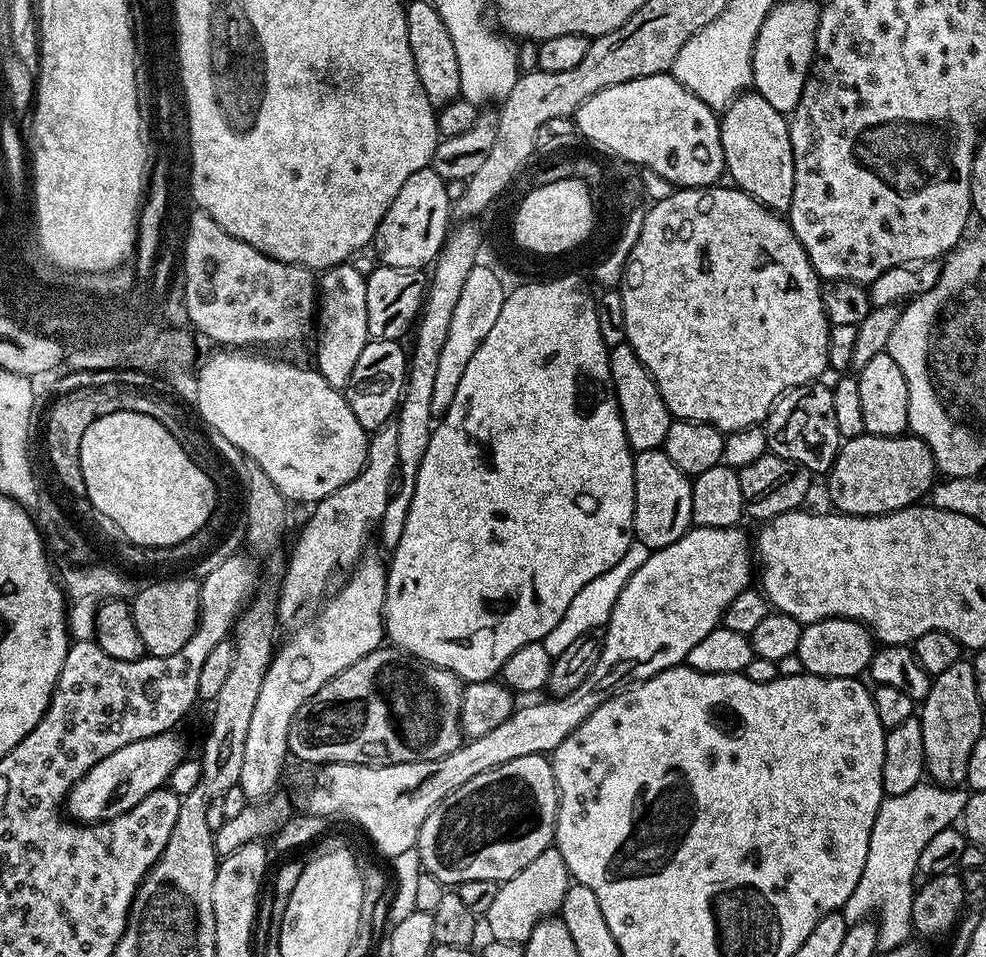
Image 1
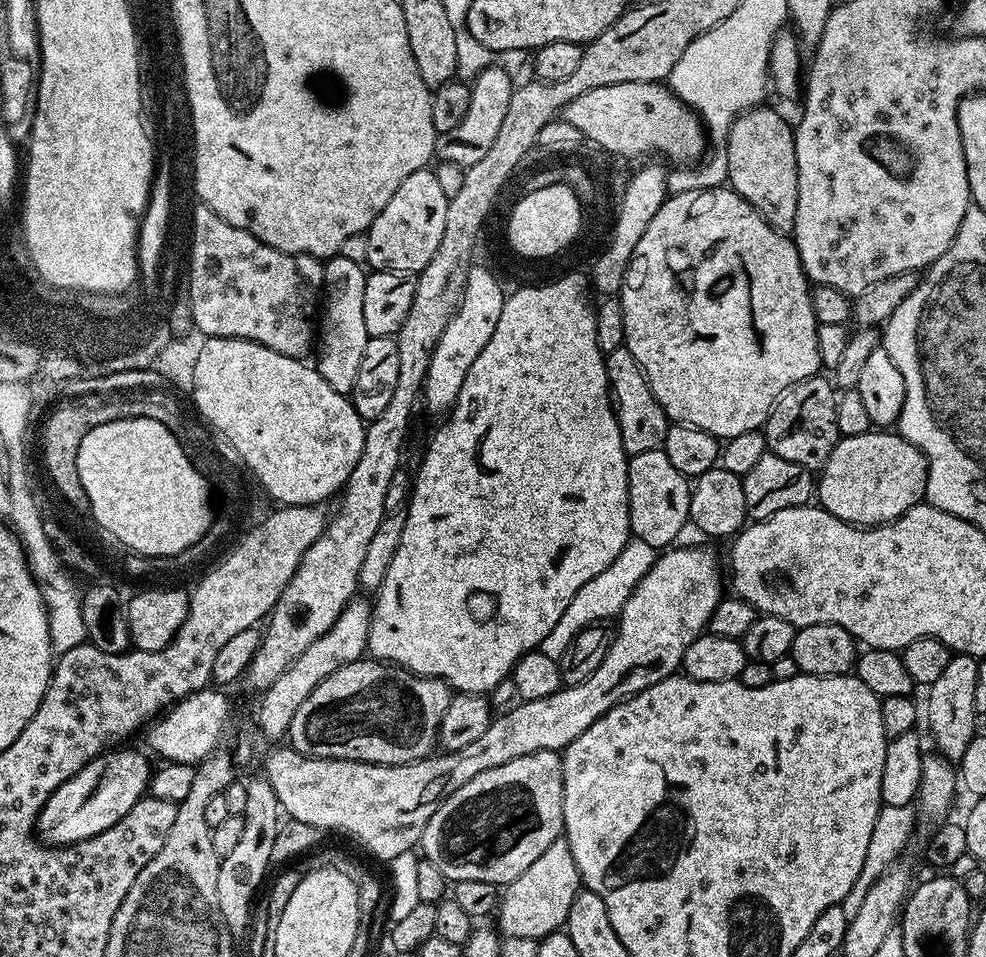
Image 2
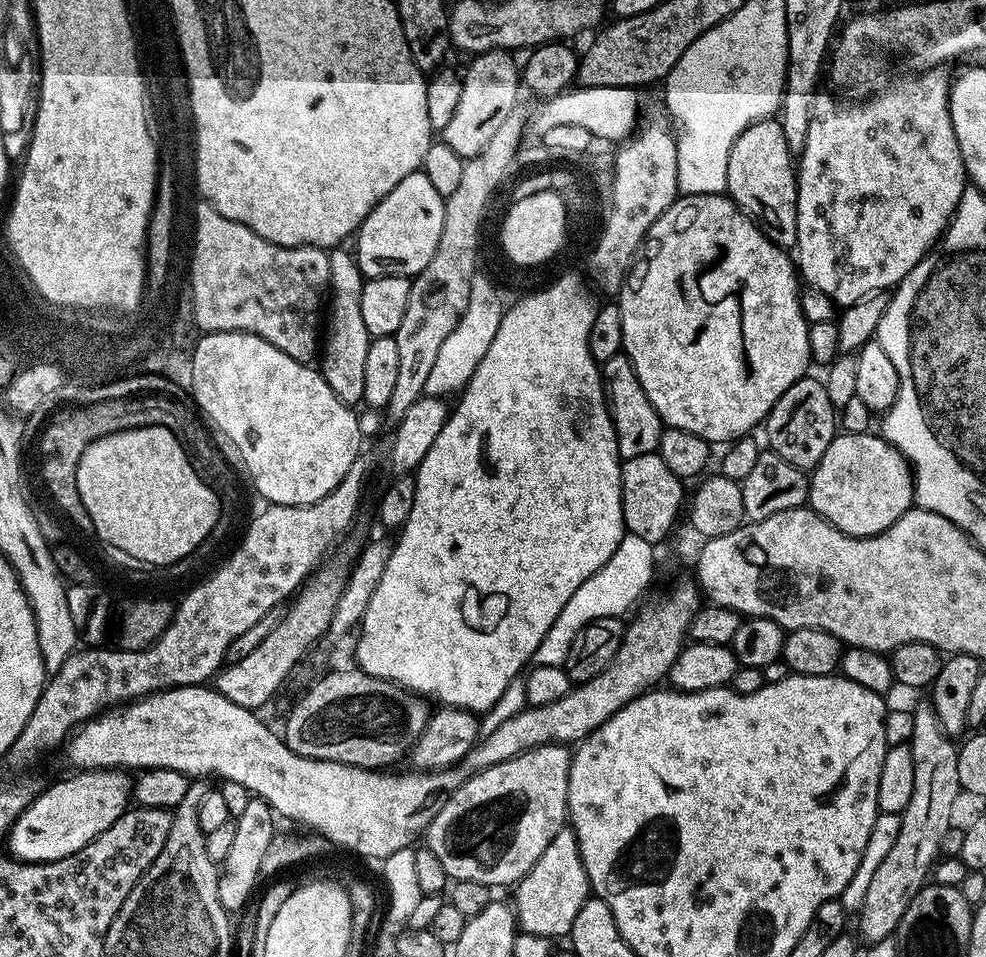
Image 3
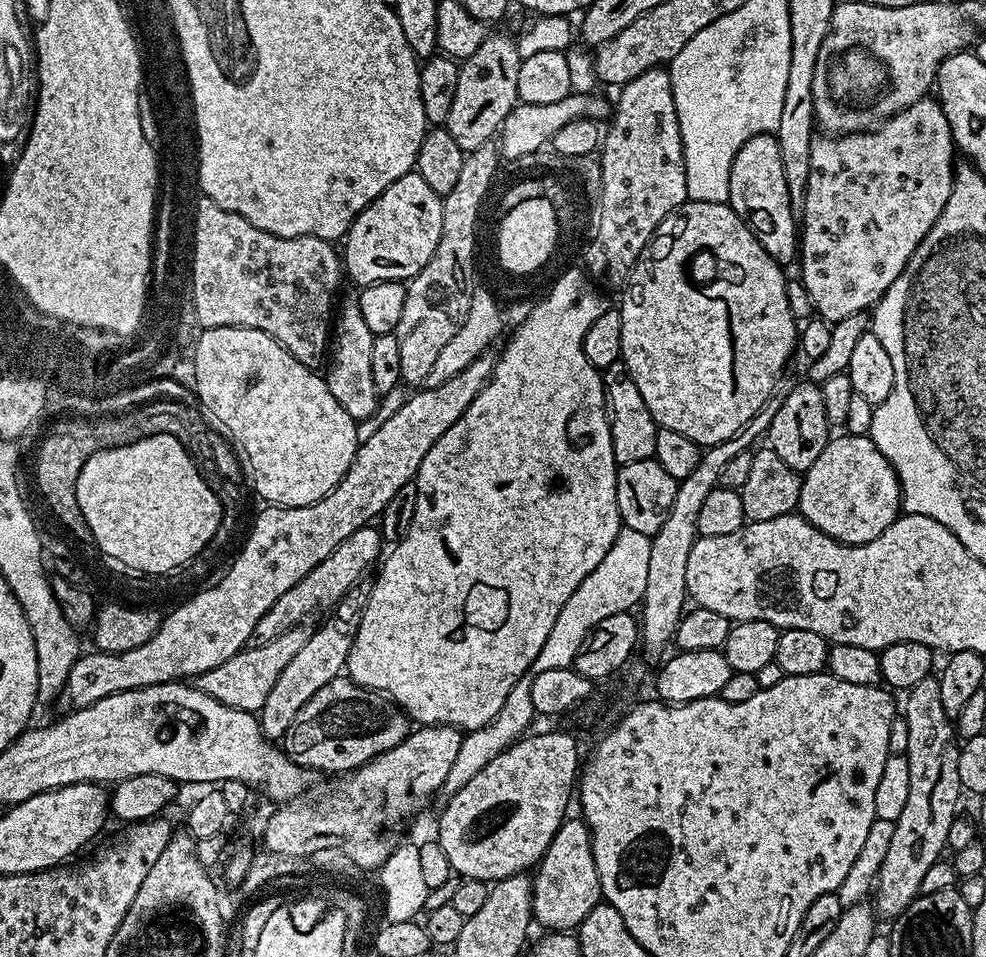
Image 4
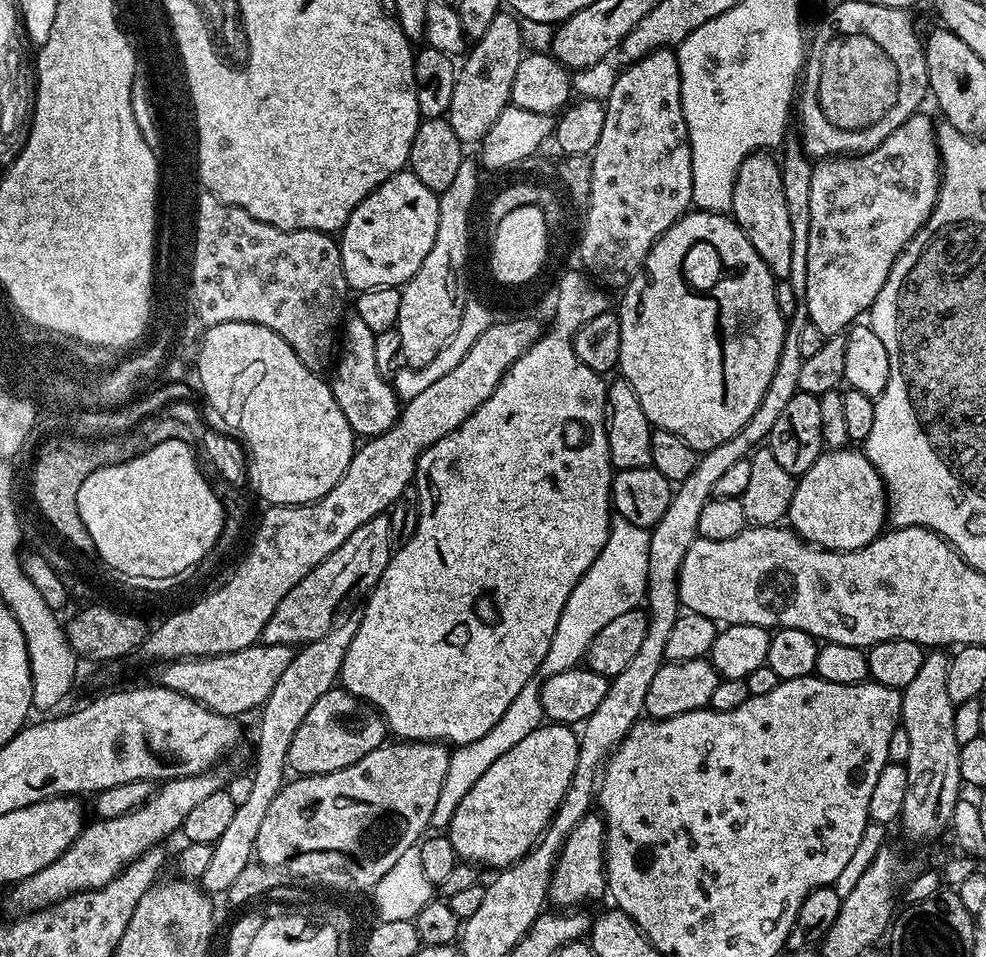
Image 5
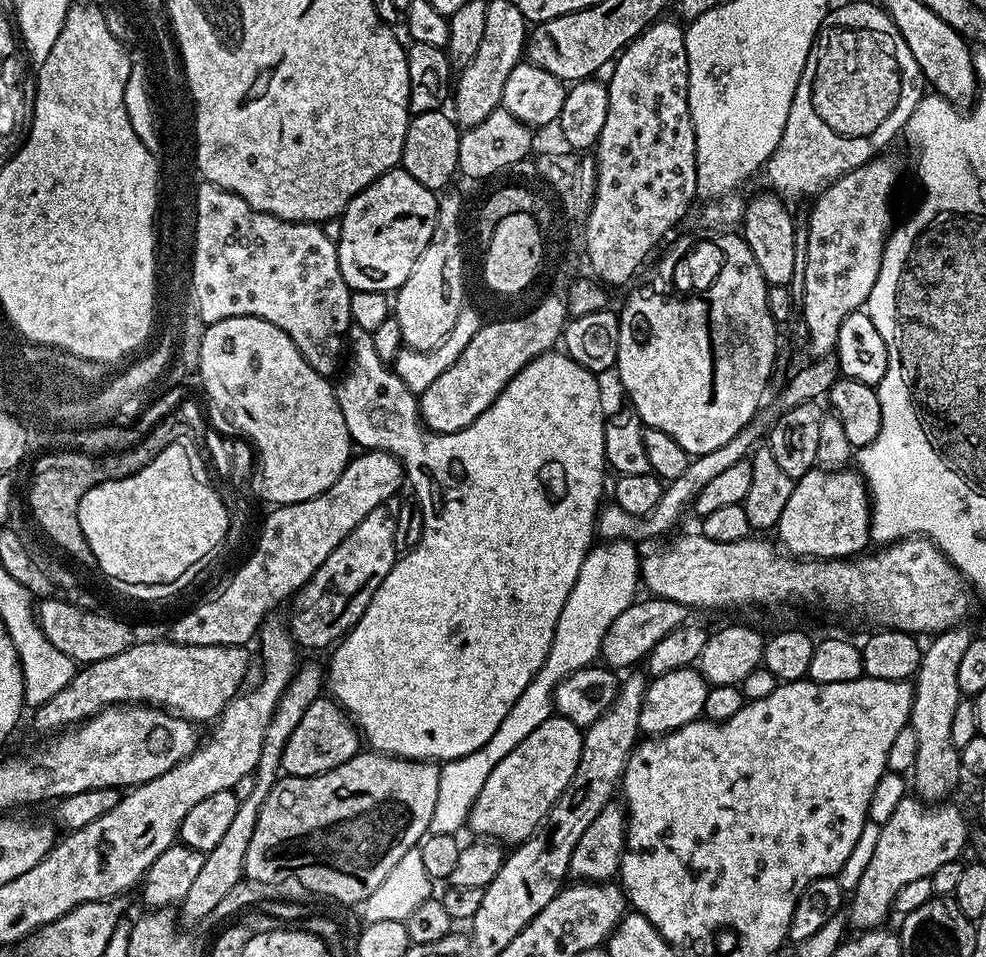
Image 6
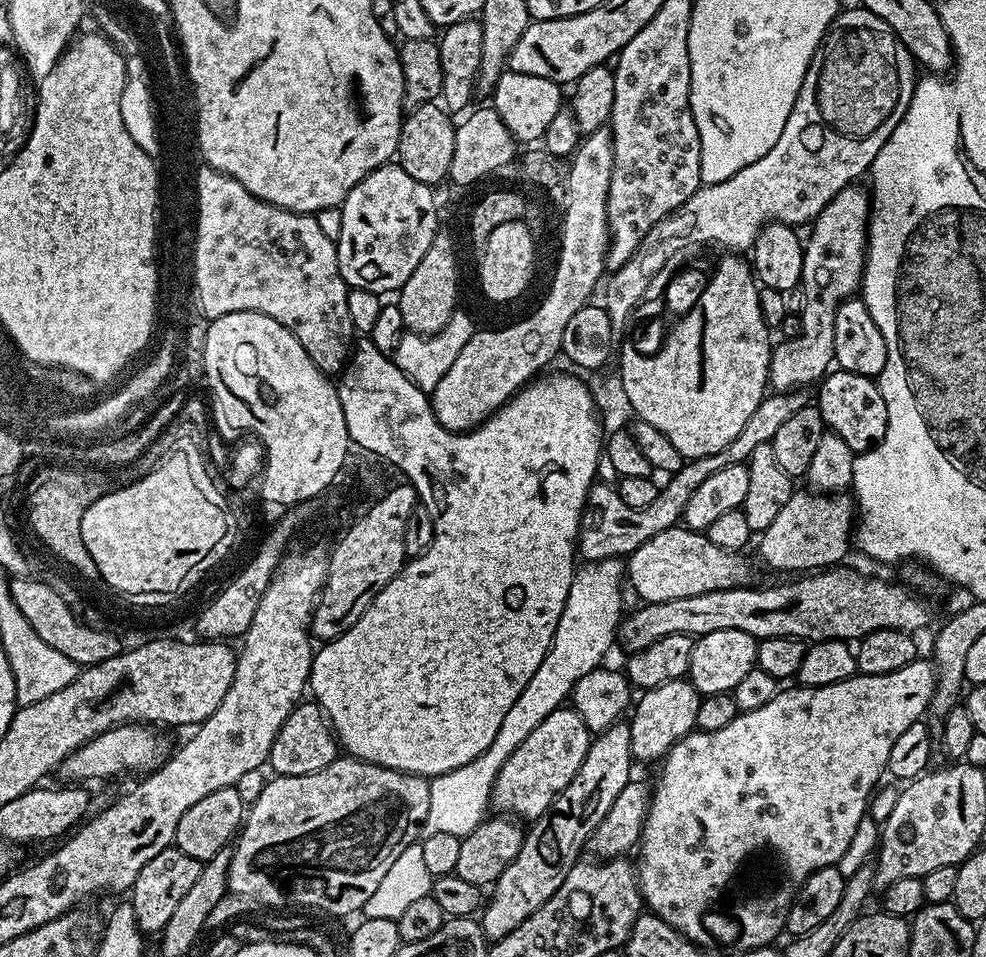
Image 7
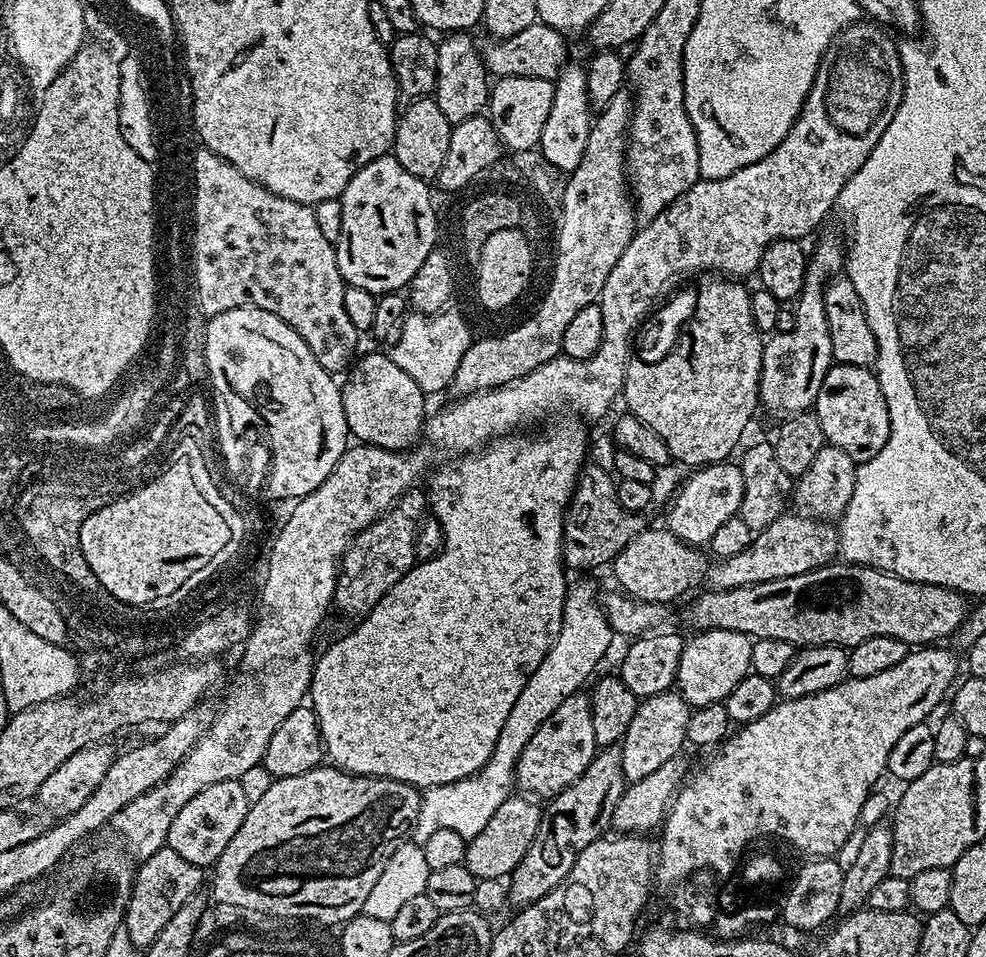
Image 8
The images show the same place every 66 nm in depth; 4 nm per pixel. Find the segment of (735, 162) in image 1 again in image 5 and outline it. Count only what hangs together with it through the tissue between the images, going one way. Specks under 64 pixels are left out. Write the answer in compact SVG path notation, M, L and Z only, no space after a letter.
M767 151L753 152L746 157L736 175L732 187L730 215L736 225L750 238L754 250L766 262L766 266L777 278L790 274L790 253L792 252L792 231L790 213L786 211L786 194L782 190L782 174L779 163L771 160Z

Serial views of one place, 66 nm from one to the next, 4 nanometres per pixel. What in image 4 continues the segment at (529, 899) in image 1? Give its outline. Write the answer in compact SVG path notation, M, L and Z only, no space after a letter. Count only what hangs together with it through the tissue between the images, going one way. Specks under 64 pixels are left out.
M565 819L559 830L554 834L550 846L544 851L544 857L535 865L532 882L532 918L542 929L554 932L568 932L579 929L580 923L594 910L594 906L601 903L600 879L598 866L594 866L594 852L592 850L592 832L583 819Z

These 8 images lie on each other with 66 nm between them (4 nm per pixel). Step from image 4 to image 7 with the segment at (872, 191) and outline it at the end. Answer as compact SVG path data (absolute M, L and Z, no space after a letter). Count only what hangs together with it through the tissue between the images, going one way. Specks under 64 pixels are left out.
M860 186L843 188L817 214L810 225L812 233L806 236L804 261L802 262L801 285L806 294L806 308L801 312L801 333L797 337L781 339L772 349L768 367L768 383L775 391L794 392L807 389L807 384L815 385L824 379L834 364L834 314L843 300L855 297L864 279L864 257L868 247L868 217L870 215L870 196Z

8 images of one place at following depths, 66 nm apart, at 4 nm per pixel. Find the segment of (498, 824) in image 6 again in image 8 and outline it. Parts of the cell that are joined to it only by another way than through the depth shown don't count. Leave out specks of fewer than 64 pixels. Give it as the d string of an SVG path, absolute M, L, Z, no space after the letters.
M583 691L575 692L550 714L550 718L546 718L546 722L542 722L542 726L538 726L534 738L526 742L526 750L522 750L518 758L515 787L536 798L554 797L584 773L597 751L591 699Z

